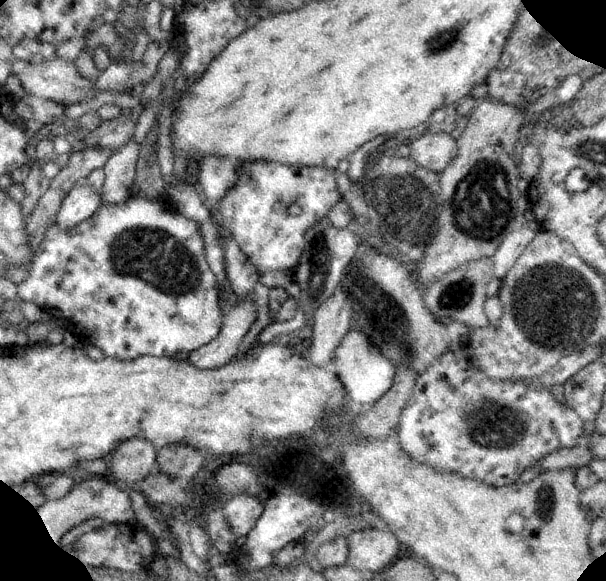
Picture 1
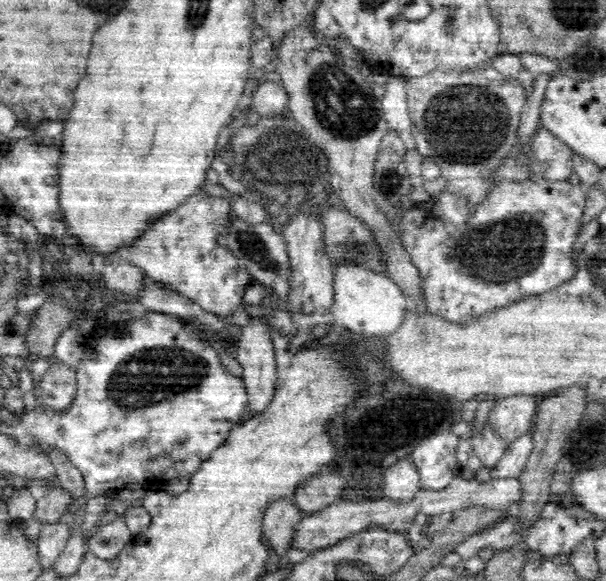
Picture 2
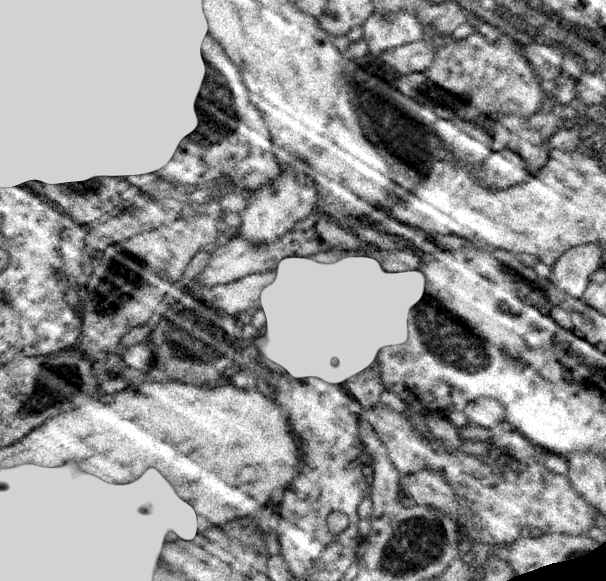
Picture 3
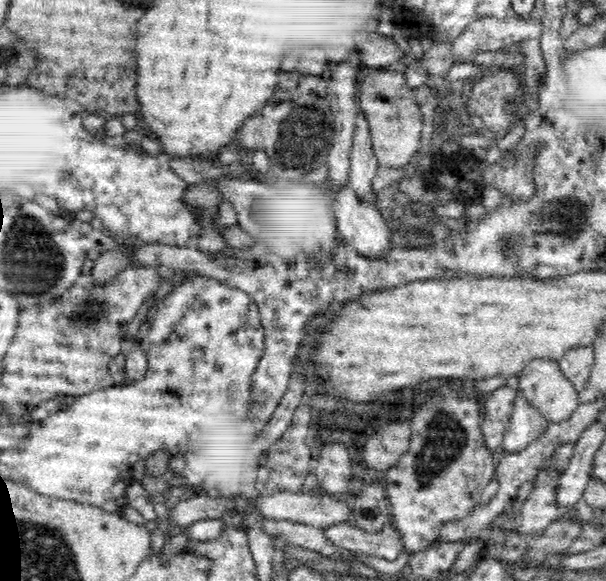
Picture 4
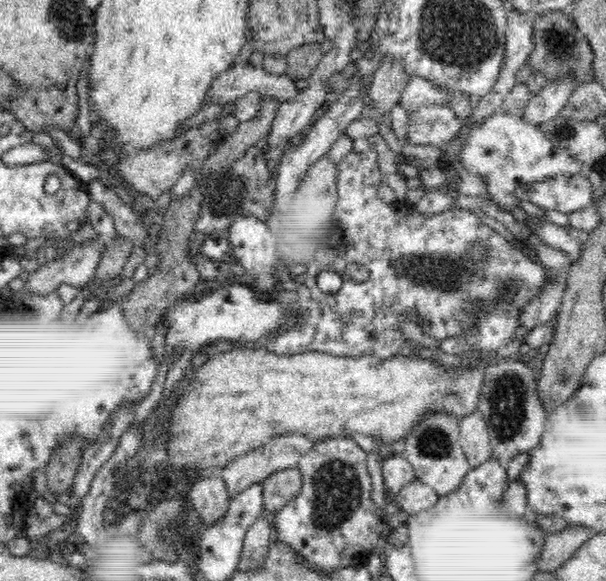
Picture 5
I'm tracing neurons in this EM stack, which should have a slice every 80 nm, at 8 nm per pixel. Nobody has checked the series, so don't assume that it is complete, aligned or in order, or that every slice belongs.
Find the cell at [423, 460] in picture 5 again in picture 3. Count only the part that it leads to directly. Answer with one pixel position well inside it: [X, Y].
[348, 5]

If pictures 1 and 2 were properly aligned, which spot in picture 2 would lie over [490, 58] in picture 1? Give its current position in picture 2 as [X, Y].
[242, 0]

